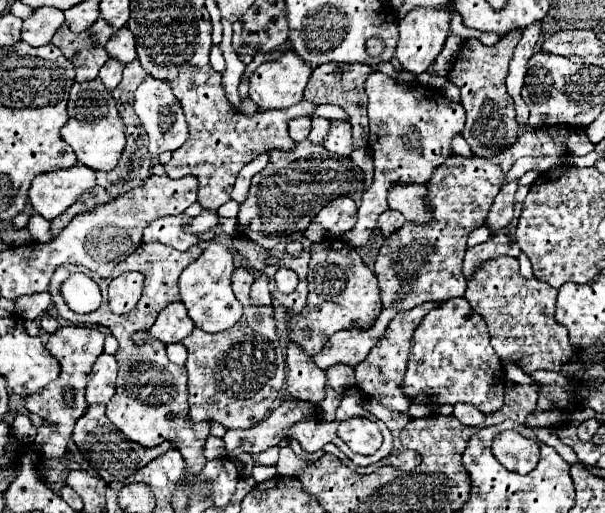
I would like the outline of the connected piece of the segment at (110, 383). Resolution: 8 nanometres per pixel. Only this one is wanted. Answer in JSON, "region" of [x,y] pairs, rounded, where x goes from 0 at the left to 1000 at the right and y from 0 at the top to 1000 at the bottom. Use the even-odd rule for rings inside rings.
{"region":[[[165,690],[155,706],[155,717],[142,752],[142,784],[145,788],[179,788],[192,760],[192,698],[182,690]]]}

